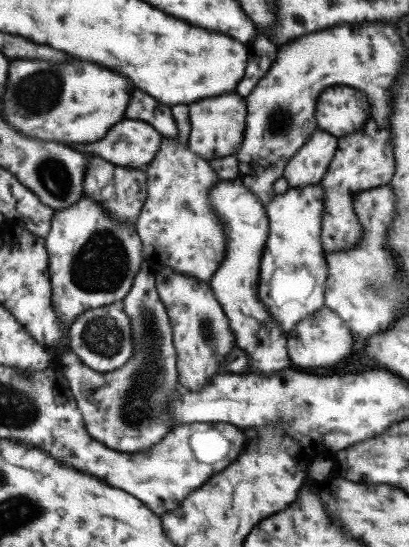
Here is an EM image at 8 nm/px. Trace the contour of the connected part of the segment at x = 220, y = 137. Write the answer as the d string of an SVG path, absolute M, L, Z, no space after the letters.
M234 92L196 102L190 105L190 120L189 146L203 158L218 163L223 157L236 155L243 144L248 122L246 98Z

